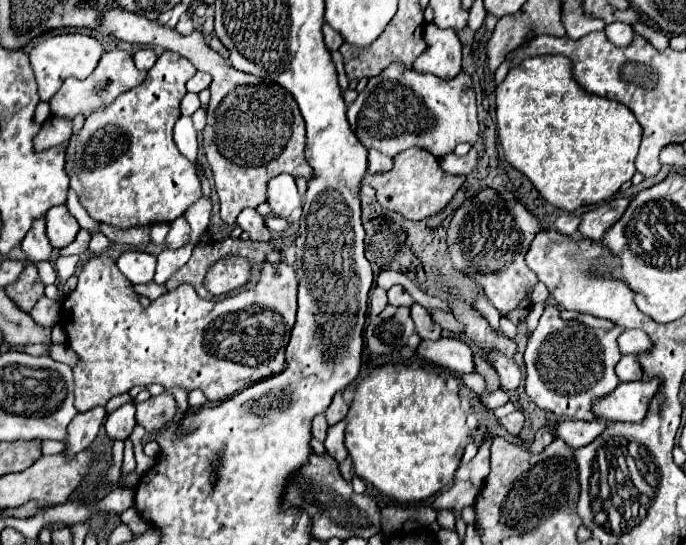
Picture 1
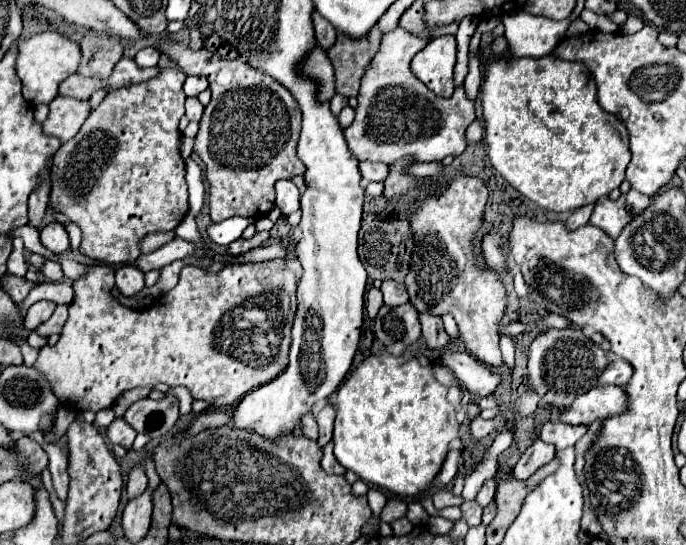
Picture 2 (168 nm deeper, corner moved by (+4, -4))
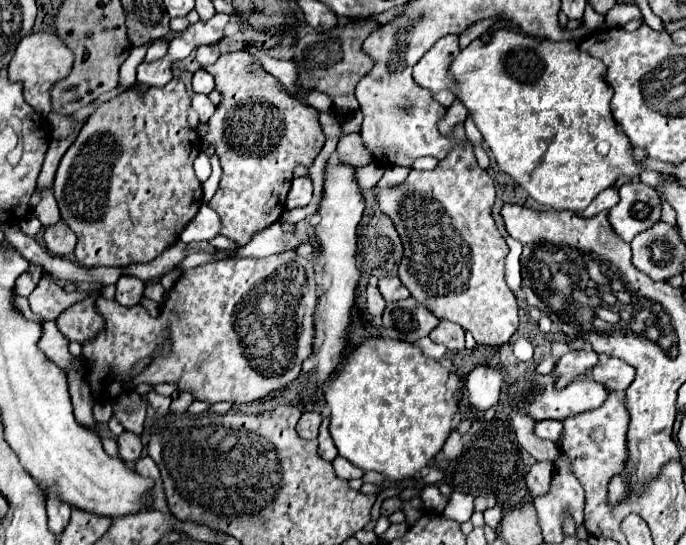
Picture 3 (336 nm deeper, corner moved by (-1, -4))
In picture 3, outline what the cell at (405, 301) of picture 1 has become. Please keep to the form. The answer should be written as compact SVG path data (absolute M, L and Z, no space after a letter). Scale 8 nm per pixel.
M393 276L393 278L381 278L379 280L379 292L383 294L383 298L387 302L409 298L409 290L401 284L401 280L397 276Z

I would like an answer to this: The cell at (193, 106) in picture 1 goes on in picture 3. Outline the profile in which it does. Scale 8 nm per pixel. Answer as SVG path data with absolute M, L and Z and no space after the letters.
M195 94L191 106L193 106L193 110L197 110L201 122L207 122L207 120L213 116L213 112L215 112L213 102L211 102L209 96L205 96L205 94Z

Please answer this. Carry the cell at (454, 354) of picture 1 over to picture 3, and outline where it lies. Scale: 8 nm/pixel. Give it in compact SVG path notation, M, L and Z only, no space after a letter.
M479 366L467 376L467 392L469 392L469 402L477 410L489 410L499 402L499 392L501 392L501 382L503 376L493 370Z

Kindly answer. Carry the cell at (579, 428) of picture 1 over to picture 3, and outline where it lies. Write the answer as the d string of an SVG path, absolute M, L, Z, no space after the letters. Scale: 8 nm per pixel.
M541 420L541 422L535 424L535 434L537 434L539 438L553 440L553 442L559 440L561 430L563 430L563 428L561 428L561 422L557 422L557 420Z

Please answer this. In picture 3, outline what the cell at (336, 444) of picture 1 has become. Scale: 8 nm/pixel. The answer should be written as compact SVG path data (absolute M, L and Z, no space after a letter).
M337 456L337 460L333 460L333 468L335 468L335 474L337 474L339 478L343 478L343 480L363 478L363 474L365 474L361 468L353 466L349 460L345 460L345 458L341 458L341 456Z

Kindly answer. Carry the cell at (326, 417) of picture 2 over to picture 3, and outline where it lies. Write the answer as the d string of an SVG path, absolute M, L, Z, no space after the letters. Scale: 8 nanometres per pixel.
M323 418L317 440L319 440L319 454L321 454L321 458L333 462L339 452L337 452L335 444L333 444L333 440L331 440L331 436L329 436L329 418Z

